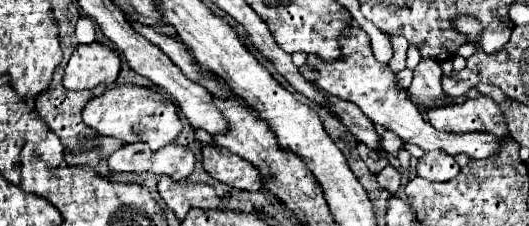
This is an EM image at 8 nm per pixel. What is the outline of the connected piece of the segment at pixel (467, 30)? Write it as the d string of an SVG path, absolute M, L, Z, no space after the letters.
M465 16L465 18L457 18L457 22L455 22L455 26L459 28L459 32L463 32L463 34L469 34L471 38L475 38L479 32L481 32L481 24L477 22L477 20L471 20L469 16Z

